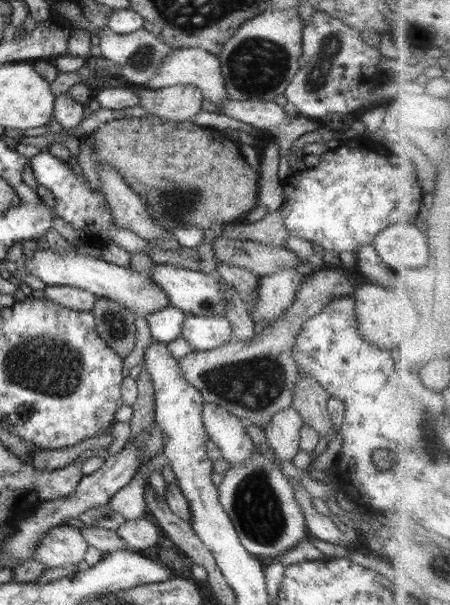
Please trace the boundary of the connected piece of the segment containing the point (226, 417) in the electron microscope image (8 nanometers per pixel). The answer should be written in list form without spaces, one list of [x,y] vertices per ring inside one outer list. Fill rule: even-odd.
[[[209,402],[204,403],[201,416],[209,439],[219,447],[222,459],[231,465],[239,465],[253,457],[258,444],[246,434],[242,419]]]

